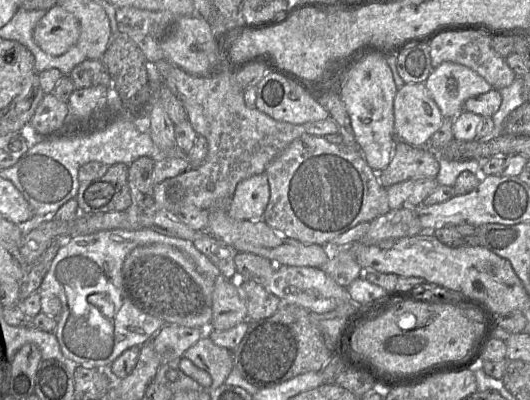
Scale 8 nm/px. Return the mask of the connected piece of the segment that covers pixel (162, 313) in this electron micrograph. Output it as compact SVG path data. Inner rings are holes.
M166 244L134 248L124 260L122 278L130 301L164 324L201 330L211 328L215 281L200 274L192 260L177 248Z

